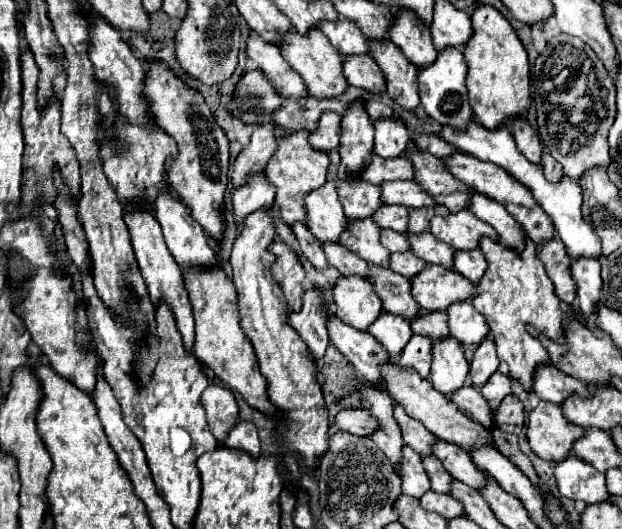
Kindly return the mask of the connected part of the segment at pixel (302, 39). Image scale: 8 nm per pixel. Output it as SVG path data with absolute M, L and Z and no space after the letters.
M295 30L287 32L279 46L283 58L291 64L291 68L305 80L309 96L313 98L337 98L347 88L349 82L343 78L343 56L339 50L329 42L329 38L321 30L309 30L309 34L301 36Z

